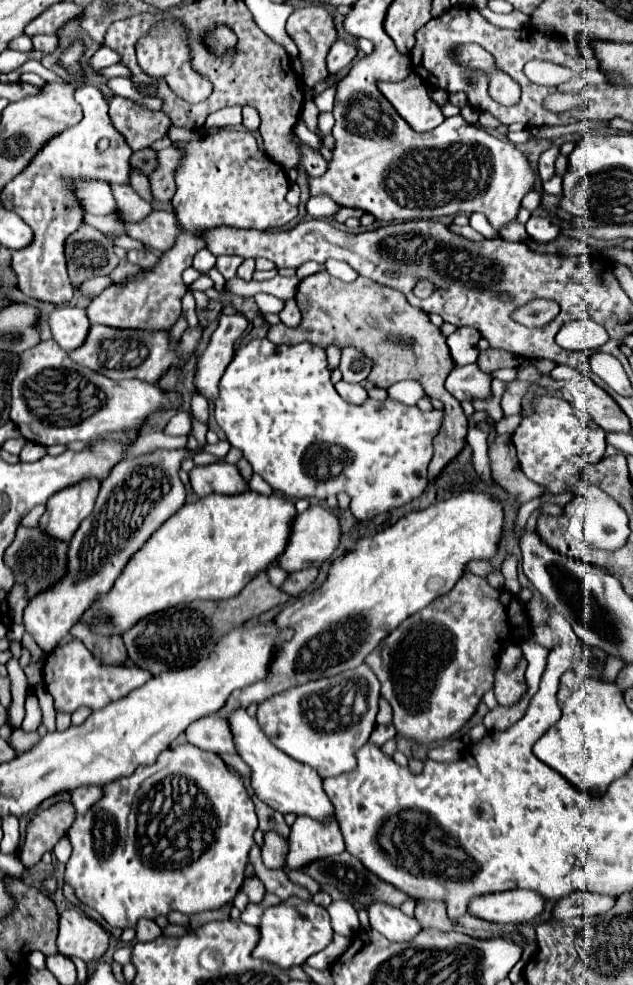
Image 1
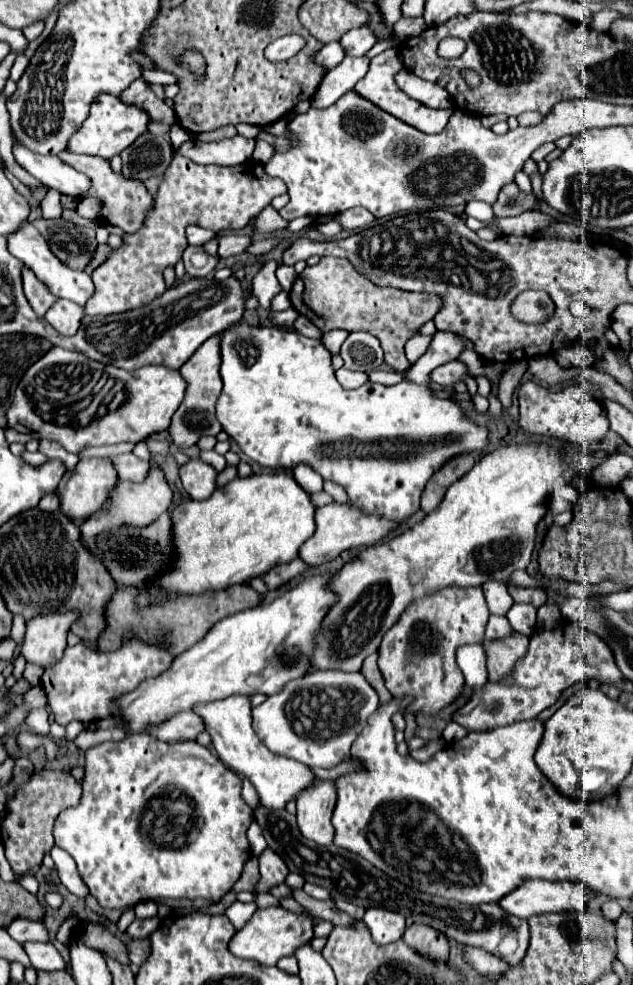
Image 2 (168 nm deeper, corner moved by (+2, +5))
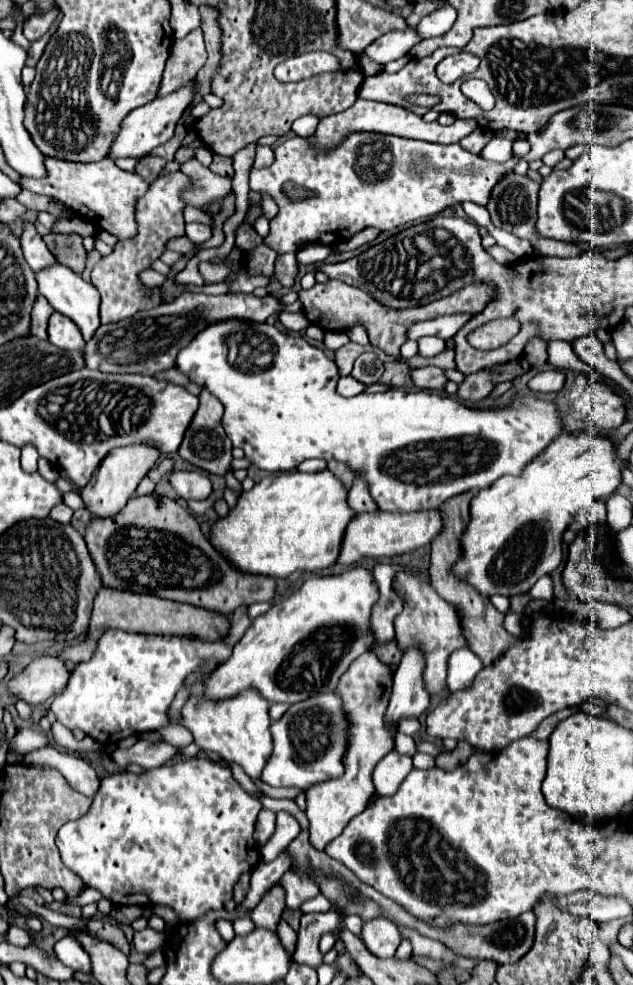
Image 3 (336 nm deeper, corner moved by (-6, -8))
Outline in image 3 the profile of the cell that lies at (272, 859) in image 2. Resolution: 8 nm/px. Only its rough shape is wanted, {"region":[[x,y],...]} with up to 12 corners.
{"region":[[276,886],[250,912],[256,928],[276,932],[284,894]]}

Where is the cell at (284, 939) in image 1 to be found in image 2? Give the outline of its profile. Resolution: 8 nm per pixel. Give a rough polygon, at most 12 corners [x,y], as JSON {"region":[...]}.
{"region":[[258,909],[230,941],[242,959],[276,965],[314,937],[314,919]]}

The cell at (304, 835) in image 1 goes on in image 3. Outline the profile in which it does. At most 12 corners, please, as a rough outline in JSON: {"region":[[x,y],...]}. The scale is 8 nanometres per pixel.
{"region":[[374,652],[334,692],[350,732],[340,778],[306,790],[310,842],[324,850],[374,794],[394,750],[392,670]]}

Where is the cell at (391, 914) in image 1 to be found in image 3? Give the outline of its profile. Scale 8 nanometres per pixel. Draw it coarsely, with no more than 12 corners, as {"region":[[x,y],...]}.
{"region":[[368,920],[362,942],[378,958],[394,958],[402,936],[390,920]]}

